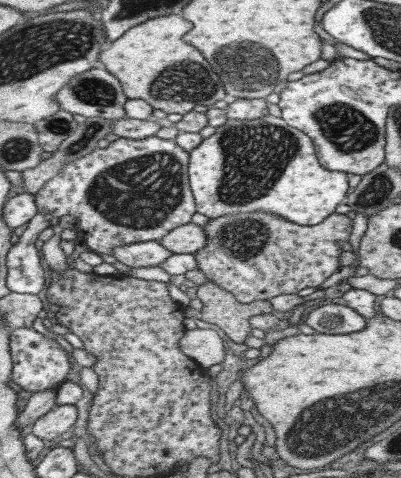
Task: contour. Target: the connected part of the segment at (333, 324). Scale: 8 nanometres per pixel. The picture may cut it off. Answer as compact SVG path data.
M331 304L316 308L307 316L307 325L321 334L350 334L360 332L368 324L364 316L349 306Z

